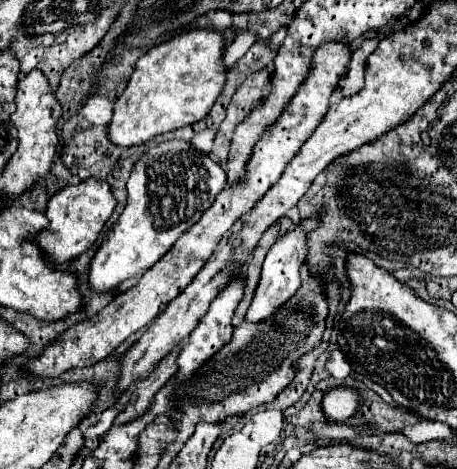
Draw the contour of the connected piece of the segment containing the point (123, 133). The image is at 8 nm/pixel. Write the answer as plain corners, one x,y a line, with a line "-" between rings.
194,29
144,53
138,59
124,93
114,101
108,139
120,147
142,145
160,133
174,131
206,117
226,81
222,51
224,39
220,33

